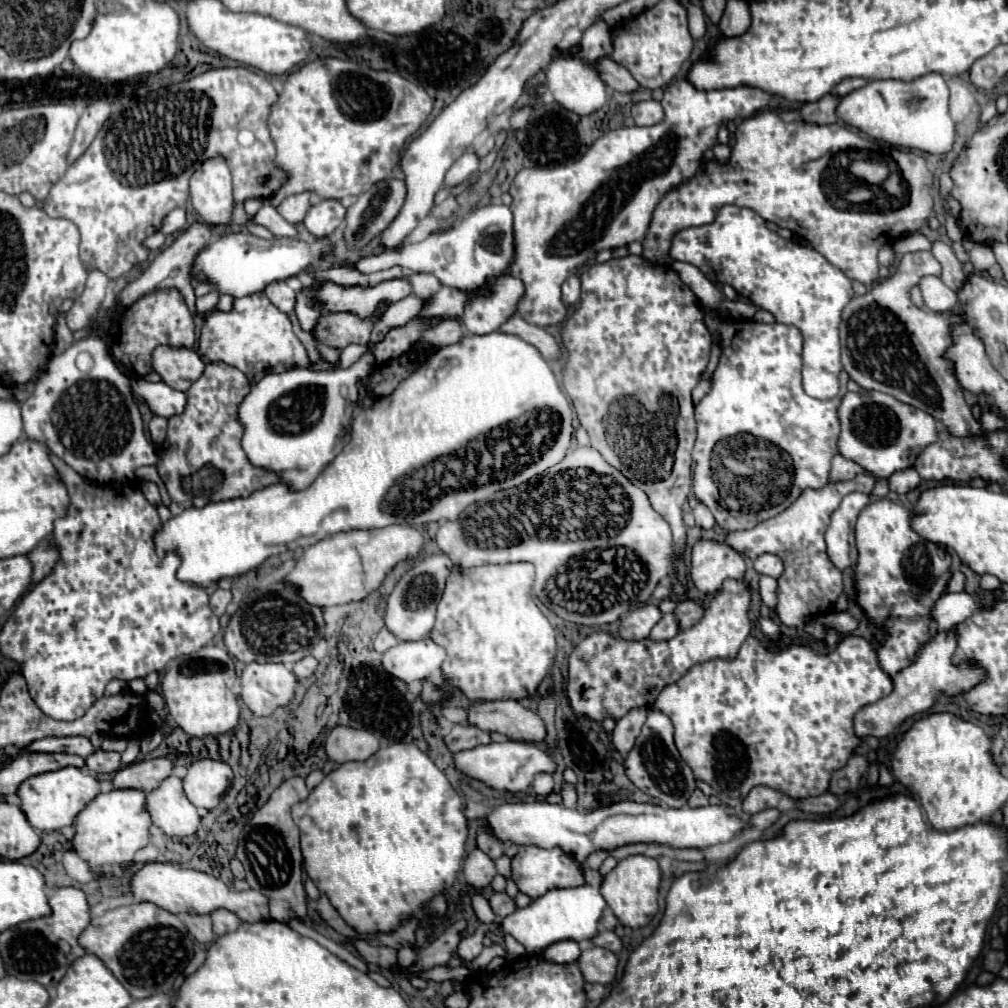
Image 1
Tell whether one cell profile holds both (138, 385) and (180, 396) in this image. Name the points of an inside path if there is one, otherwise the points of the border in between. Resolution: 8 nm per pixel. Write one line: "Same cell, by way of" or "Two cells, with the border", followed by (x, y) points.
Same cell, by way of (165, 394)

